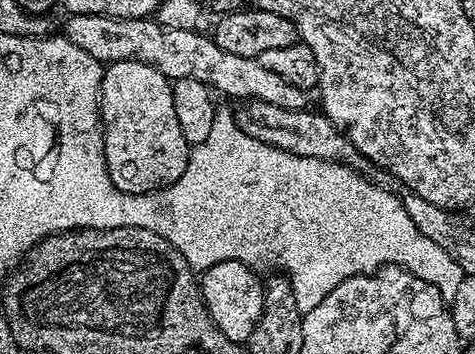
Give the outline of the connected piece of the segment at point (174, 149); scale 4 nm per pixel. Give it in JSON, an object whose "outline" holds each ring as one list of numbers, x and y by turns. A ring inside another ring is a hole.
{"outline":[[120,60,104,69,99,89,99,115,105,138,105,165,111,182,127,194,156,194,187,170,191,145,175,118,173,85,143,62]]}

